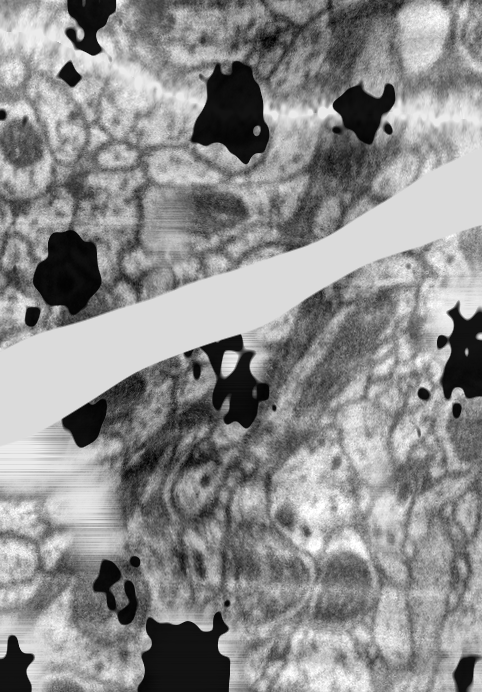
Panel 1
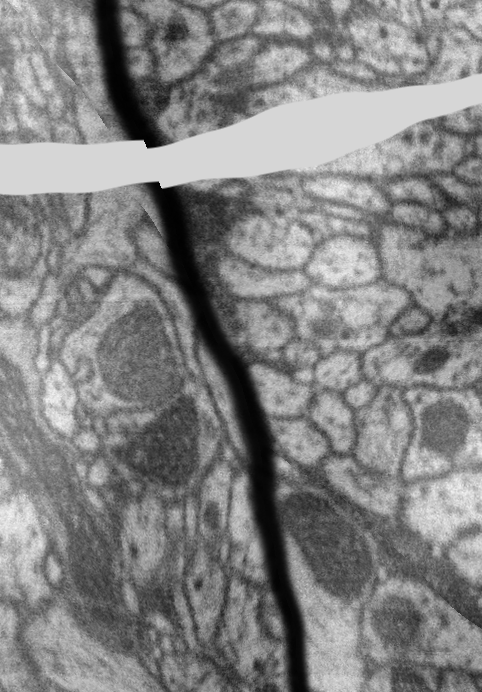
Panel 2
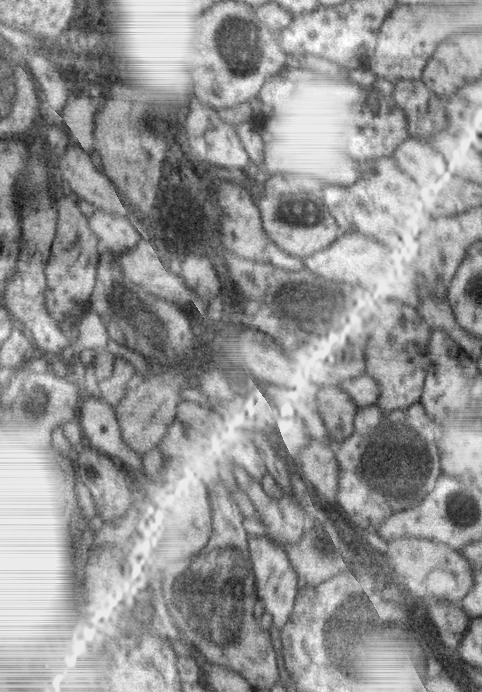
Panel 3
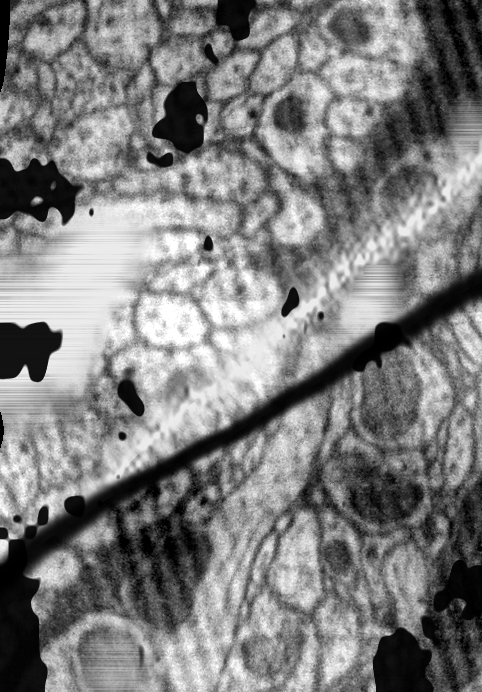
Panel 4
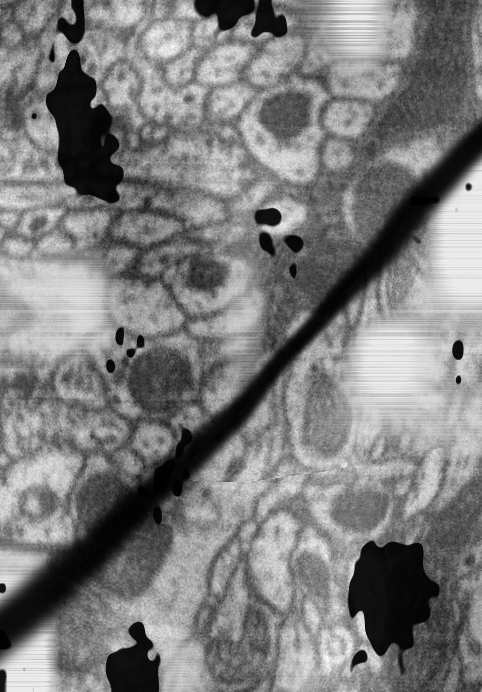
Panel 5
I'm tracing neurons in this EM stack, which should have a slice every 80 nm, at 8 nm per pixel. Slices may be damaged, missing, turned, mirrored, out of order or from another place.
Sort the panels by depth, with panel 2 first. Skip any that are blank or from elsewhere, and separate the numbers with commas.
2, 4, 5, 3, 1

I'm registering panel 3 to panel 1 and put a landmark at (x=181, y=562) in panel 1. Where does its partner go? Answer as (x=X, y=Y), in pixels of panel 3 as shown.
(x=293, y=594)

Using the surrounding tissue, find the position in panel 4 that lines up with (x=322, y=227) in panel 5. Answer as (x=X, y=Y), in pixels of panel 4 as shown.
(x=352, y=236)

